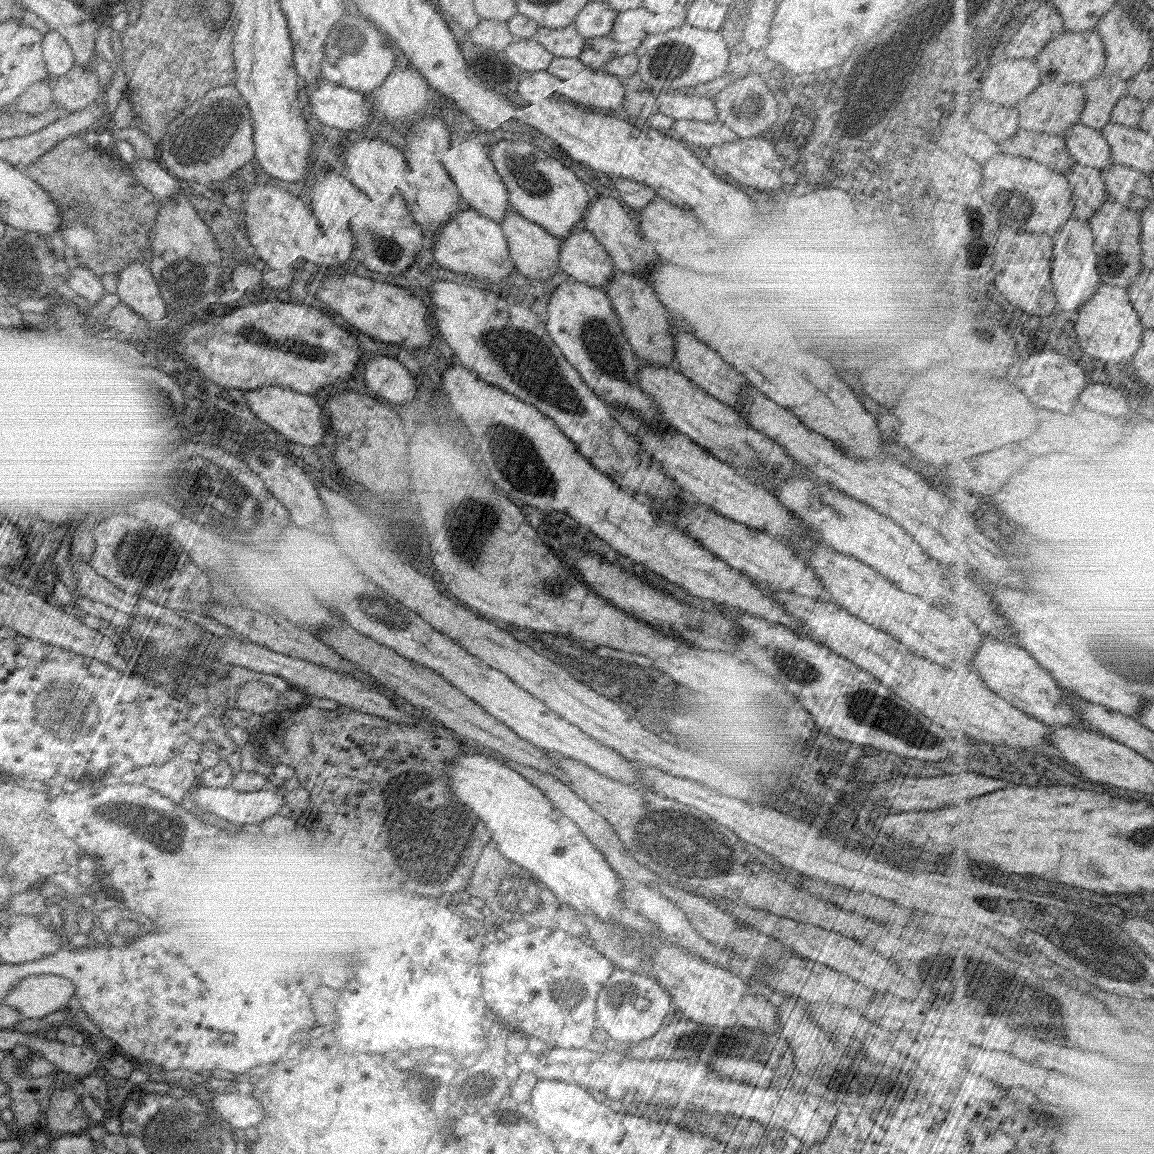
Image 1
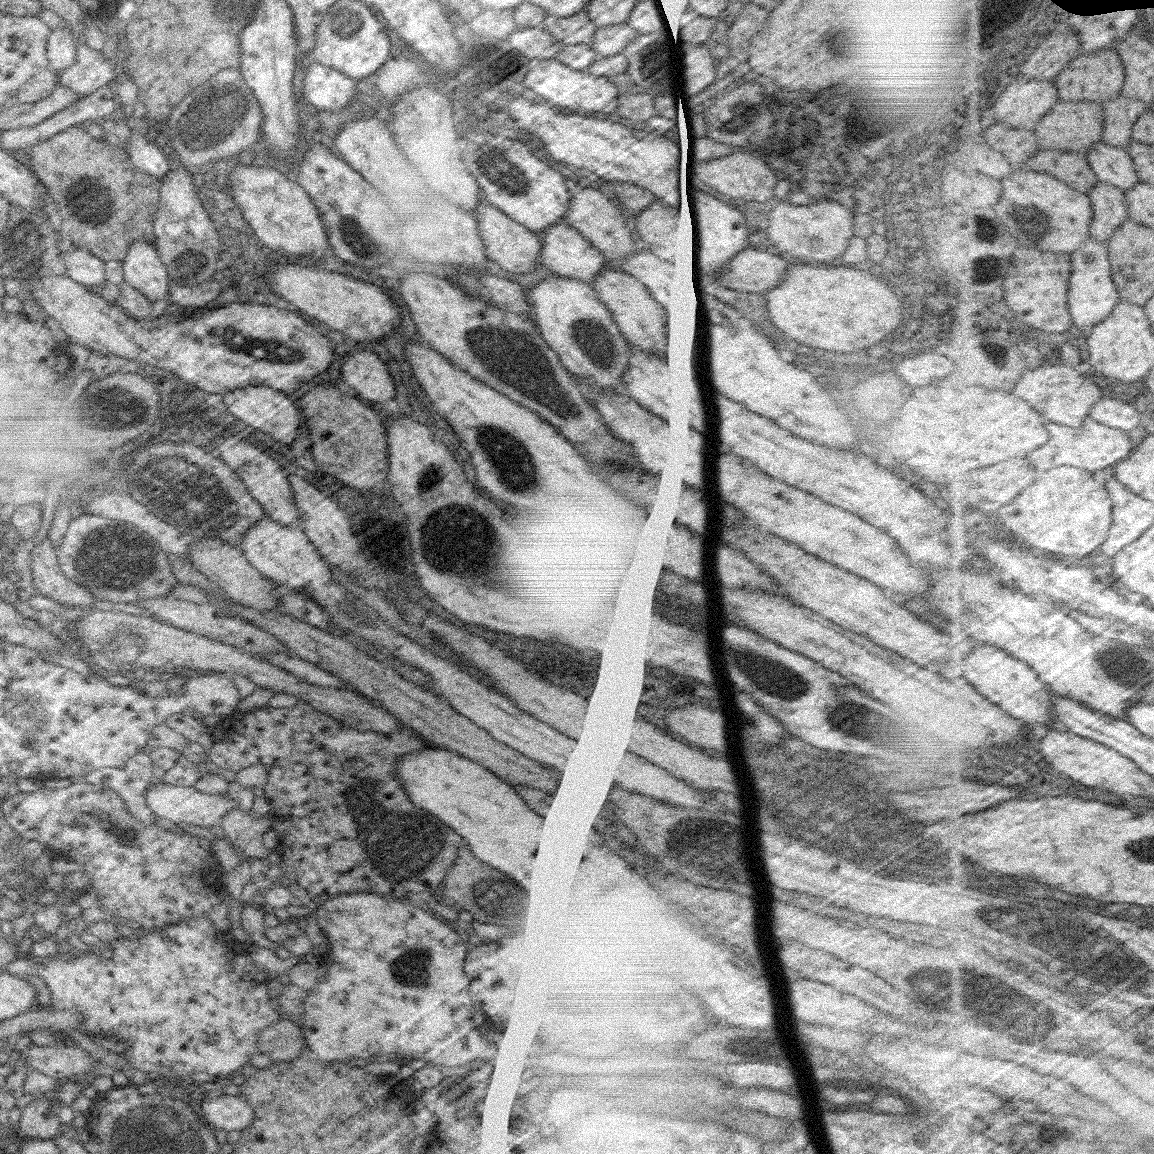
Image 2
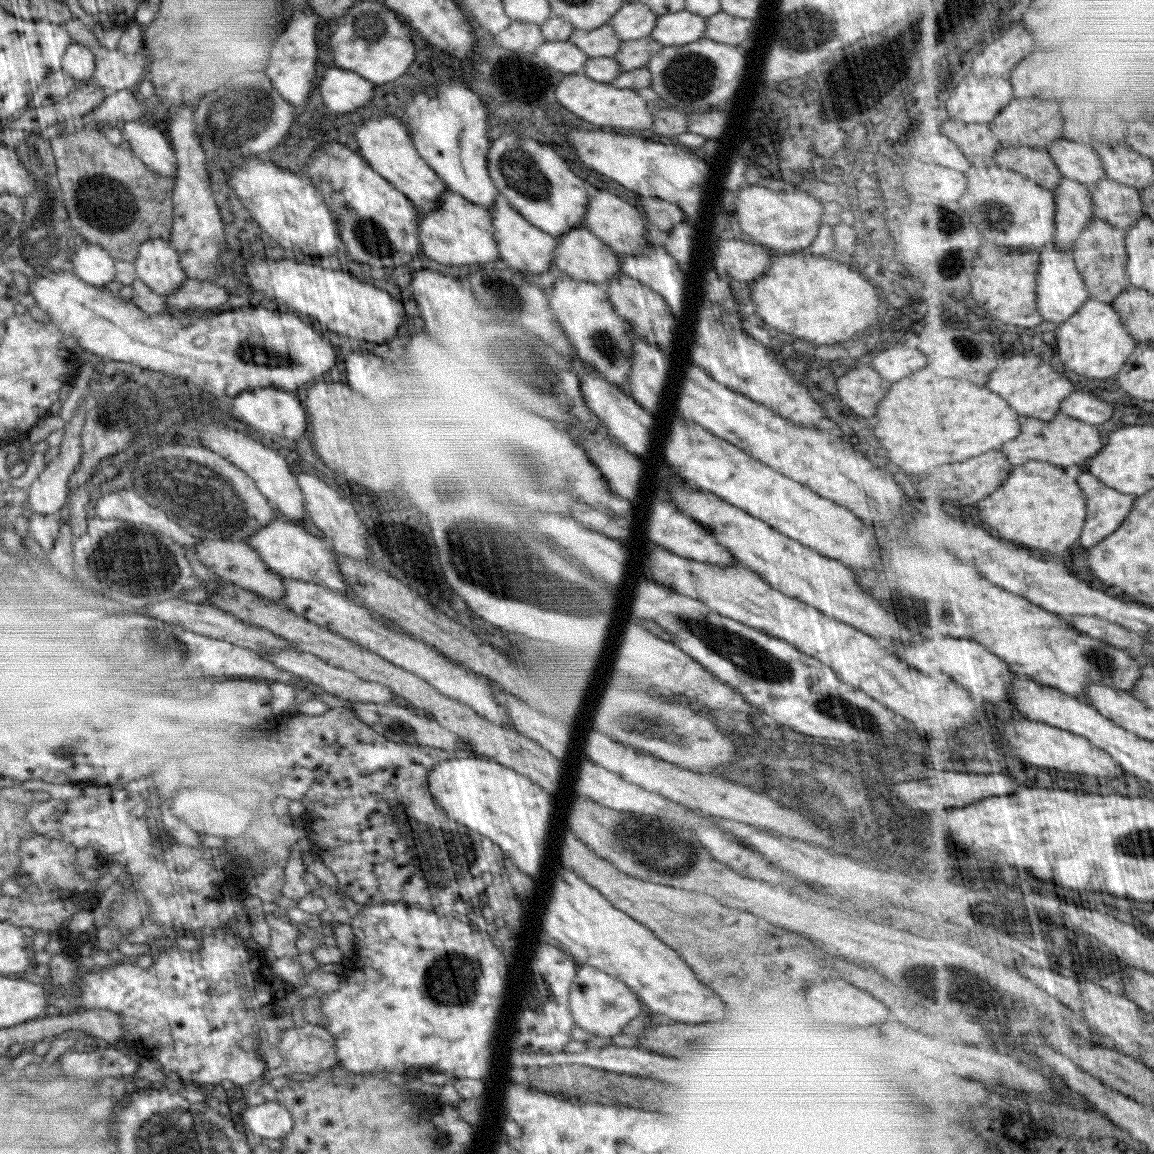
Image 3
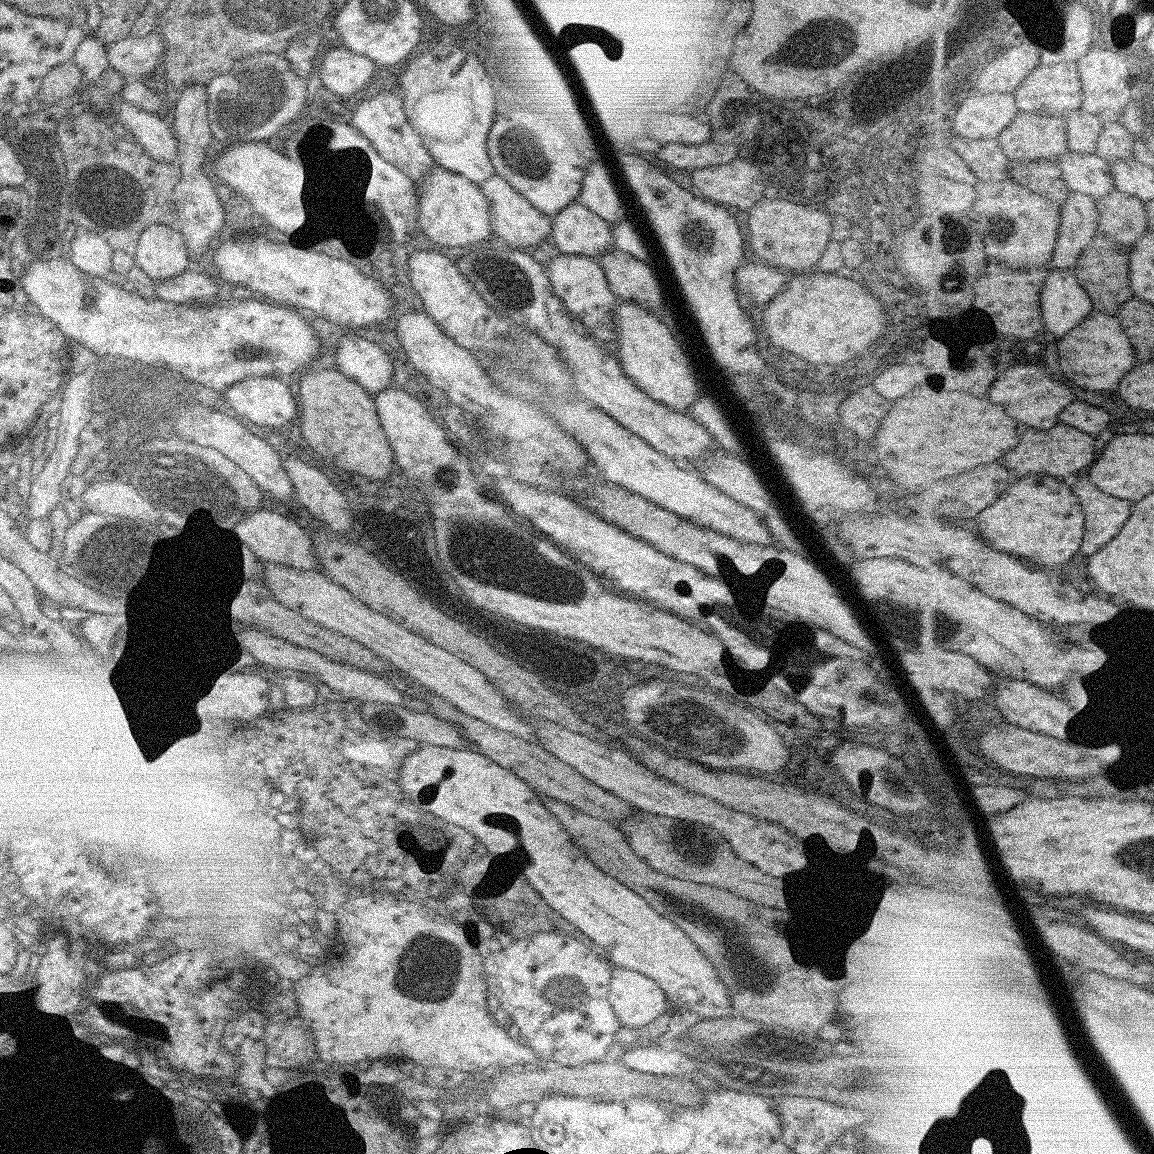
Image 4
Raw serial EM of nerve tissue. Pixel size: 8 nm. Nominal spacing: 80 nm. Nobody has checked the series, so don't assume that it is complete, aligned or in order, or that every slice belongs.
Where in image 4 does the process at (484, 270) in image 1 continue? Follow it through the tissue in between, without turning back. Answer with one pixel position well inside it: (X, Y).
(452, 212)

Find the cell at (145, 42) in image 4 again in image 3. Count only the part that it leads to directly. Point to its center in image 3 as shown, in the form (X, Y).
(117, 71)

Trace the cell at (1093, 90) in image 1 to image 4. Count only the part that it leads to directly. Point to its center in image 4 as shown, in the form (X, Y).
(1086, 129)

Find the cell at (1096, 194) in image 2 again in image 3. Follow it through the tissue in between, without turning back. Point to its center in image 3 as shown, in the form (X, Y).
(1076, 201)

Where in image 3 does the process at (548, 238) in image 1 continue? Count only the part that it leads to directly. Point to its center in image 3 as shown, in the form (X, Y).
(527, 250)

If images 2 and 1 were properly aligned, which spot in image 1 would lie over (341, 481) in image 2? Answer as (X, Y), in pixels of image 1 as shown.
(358, 478)

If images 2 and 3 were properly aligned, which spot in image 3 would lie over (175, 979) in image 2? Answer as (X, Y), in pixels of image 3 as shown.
(201, 986)

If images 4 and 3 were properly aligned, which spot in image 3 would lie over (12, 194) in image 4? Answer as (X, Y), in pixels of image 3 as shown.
(10, 198)

